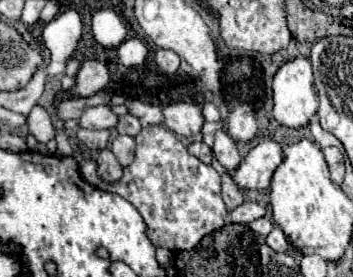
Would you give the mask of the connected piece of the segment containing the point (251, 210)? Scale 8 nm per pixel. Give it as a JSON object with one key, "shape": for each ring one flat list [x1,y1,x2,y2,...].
{"shape":[[242,202,240,206,236,206,230,212,230,222,240,222,240,224,248,224,256,218,262,218,266,214,266,208,262,208,256,202]]}

